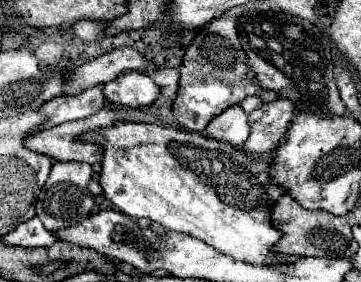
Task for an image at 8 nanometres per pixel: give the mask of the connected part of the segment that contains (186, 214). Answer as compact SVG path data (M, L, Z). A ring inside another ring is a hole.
M114 123L114 127L102 127L102 131L88 131L86 135L78 135L78 139L84 143L98 143L102 147L104 155L100 161L100 185L106 199L110 199L122 213L136 219L146 217L160 223L164 229L202 239L224 255L246 263L286 263L282 255L272 251L282 233L270 223L270 207L284 195L284 189L270 181L268 163L254 161L244 151L228 143L208 139L206 135L180 131L174 127L166 129L150 123Z

